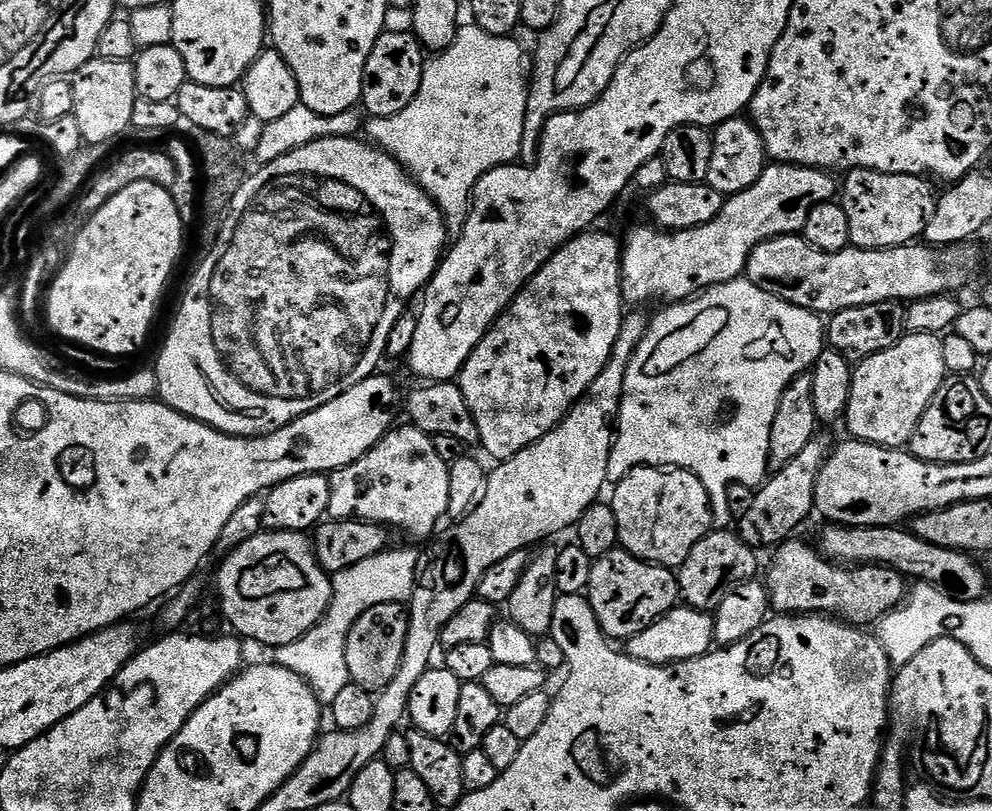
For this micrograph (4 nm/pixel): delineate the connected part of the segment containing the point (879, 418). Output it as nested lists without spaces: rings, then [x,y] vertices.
[[[917,332],[904,335],[901,340],[894,346],[890,346],[886,350],[882,350],[878,354],[874,354],[870,358],[859,361],[855,365],[852,374],[852,389],[850,390],[850,402],[848,403],[848,411],[846,413],[846,425],[853,437],[857,440],[865,440],[867,444],[881,444],[884,448],[899,448],[903,449],[905,446],[911,445],[912,435],[918,426],[918,422],[922,418],[922,414],[930,406],[930,402],[934,398],[936,391],[944,385],[948,367],[942,358],[942,340],[940,336],[931,336],[930,334],[918,334]]]

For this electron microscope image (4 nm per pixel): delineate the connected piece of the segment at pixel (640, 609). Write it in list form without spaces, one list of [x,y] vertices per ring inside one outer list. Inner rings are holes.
[[[617,550],[599,557],[593,563],[586,599],[605,636],[616,642],[627,642],[631,636],[646,630],[646,626],[677,607],[680,581],[671,568],[647,564],[629,552]]]

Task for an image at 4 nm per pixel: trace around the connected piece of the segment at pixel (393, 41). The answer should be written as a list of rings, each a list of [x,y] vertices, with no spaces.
[[[385,30],[374,42],[374,50],[370,50],[370,58],[364,71],[364,95],[362,107],[369,117],[393,116],[410,102],[414,102],[414,94],[418,94],[418,86],[422,86],[422,74],[426,63],[426,49],[411,31],[392,32]]]

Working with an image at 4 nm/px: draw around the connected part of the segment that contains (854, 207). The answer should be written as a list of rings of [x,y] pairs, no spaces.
[[[854,168],[842,180],[842,203],[850,222],[850,238],[857,248],[900,248],[904,244],[919,241],[936,208],[937,197],[928,189],[929,181],[918,176],[899,176],[875,172],[869,168]]]

